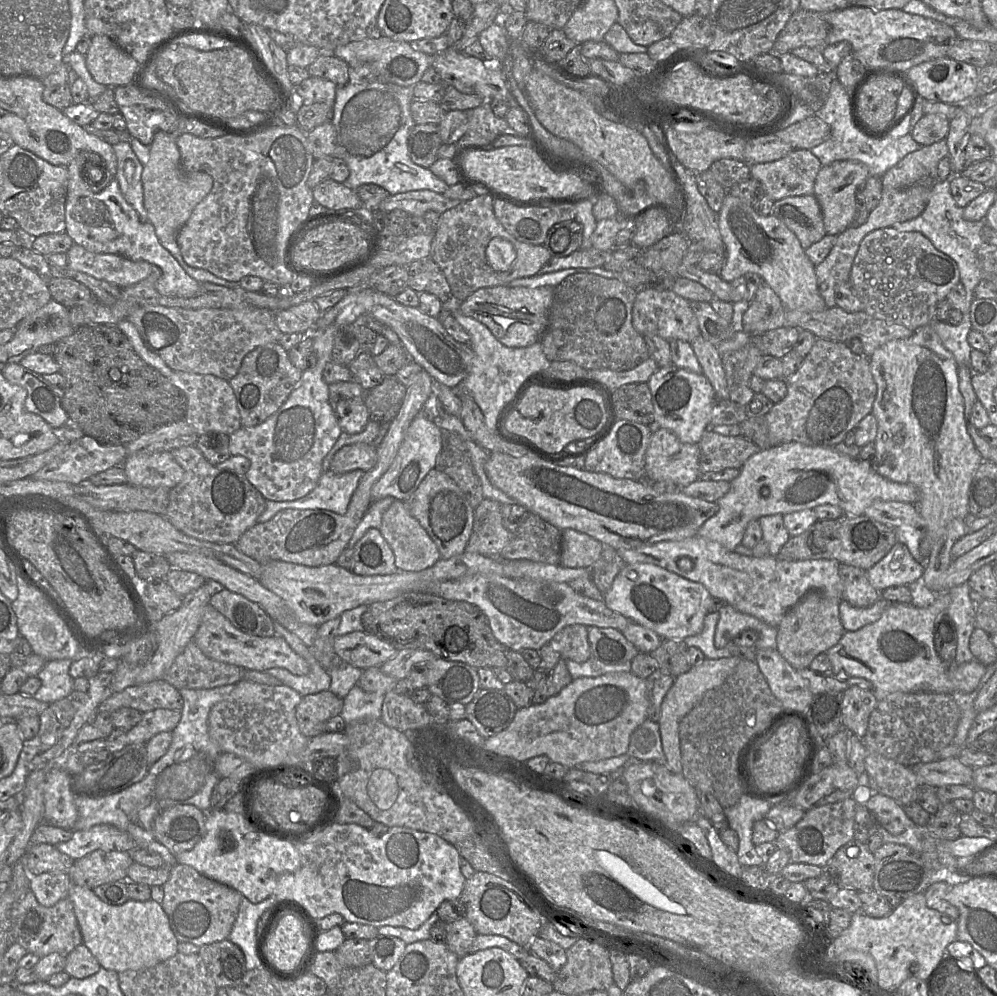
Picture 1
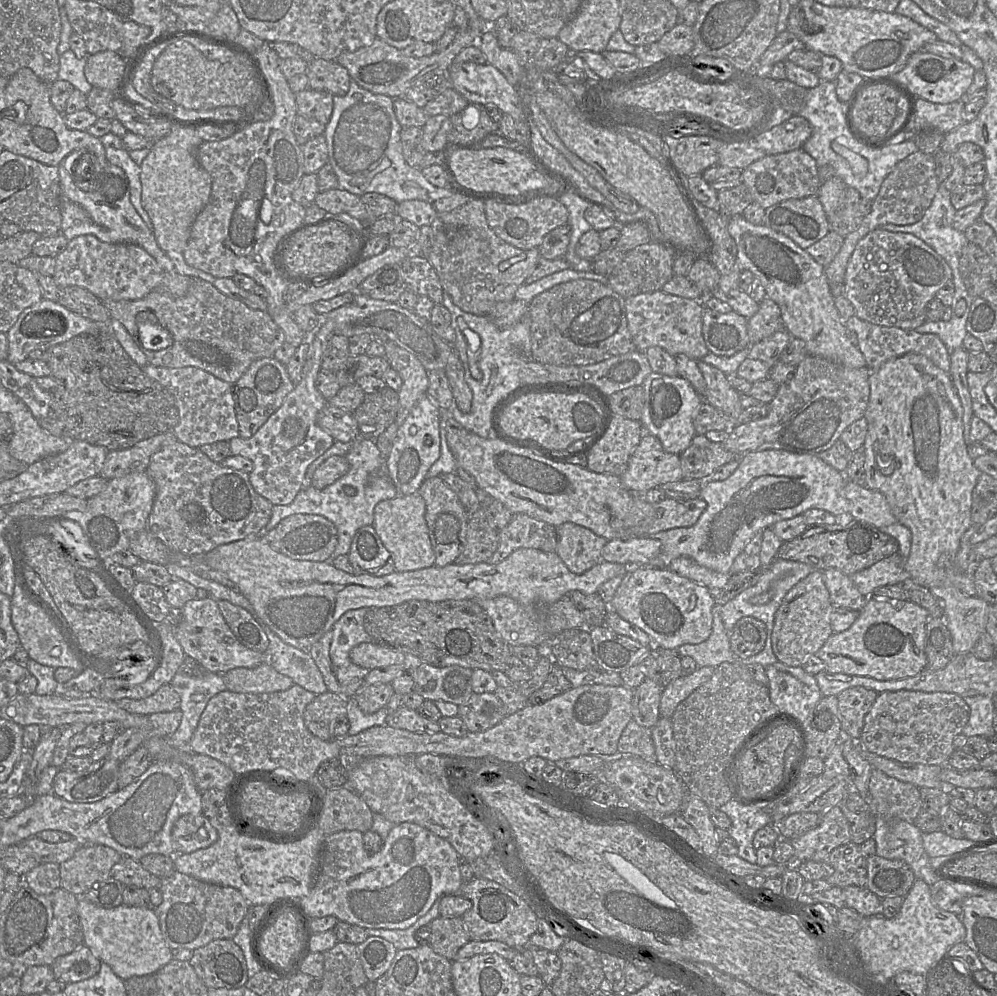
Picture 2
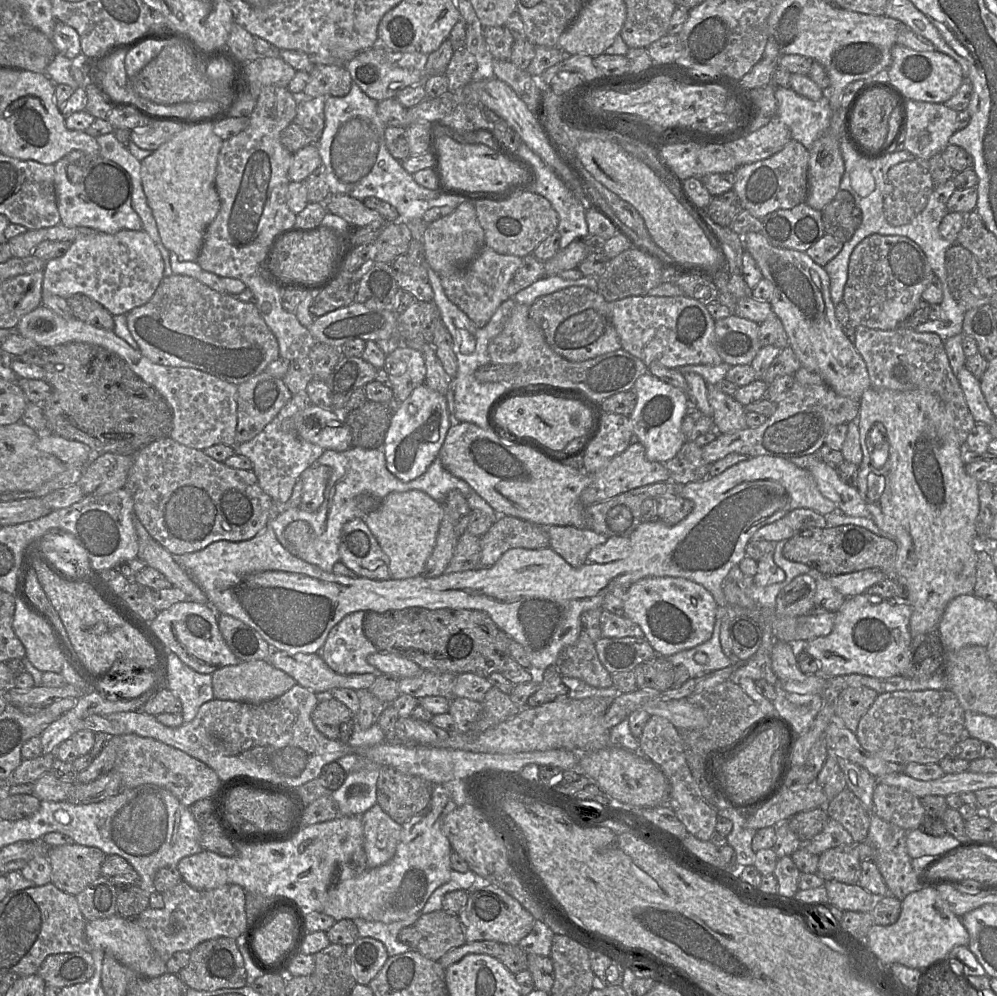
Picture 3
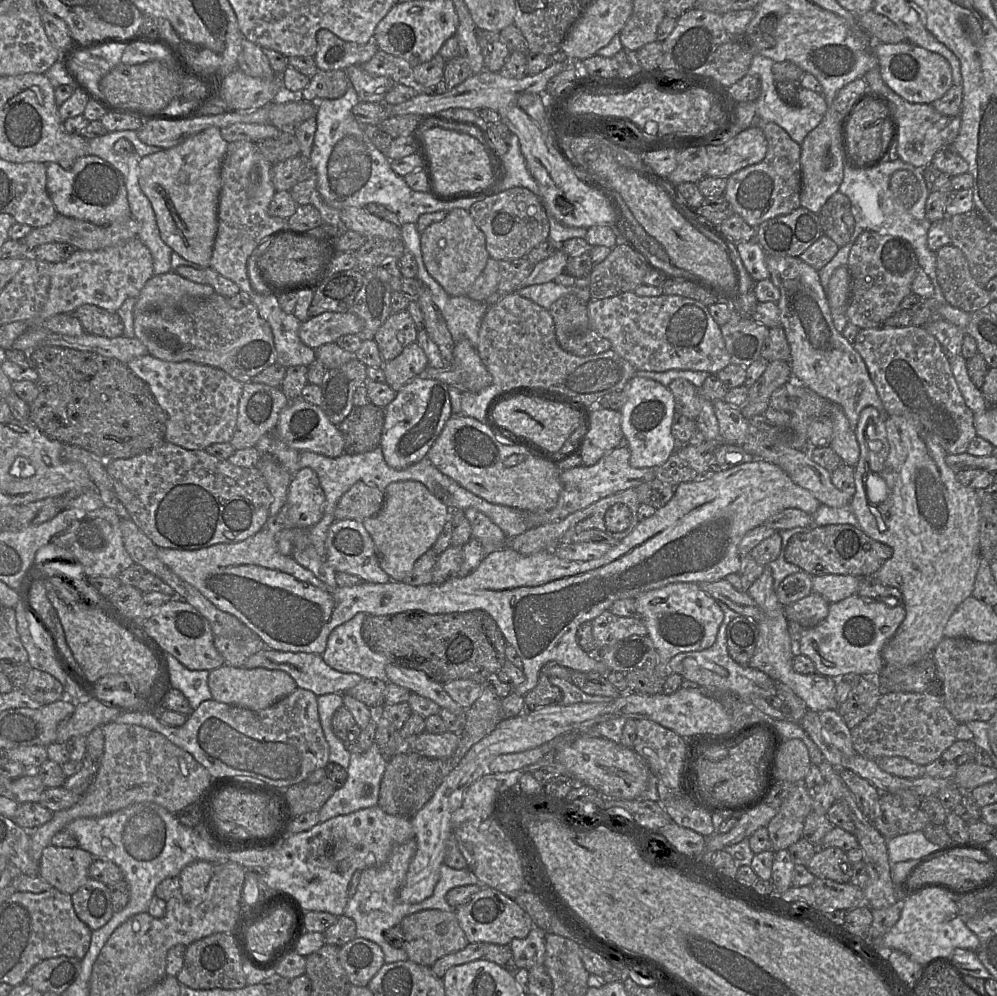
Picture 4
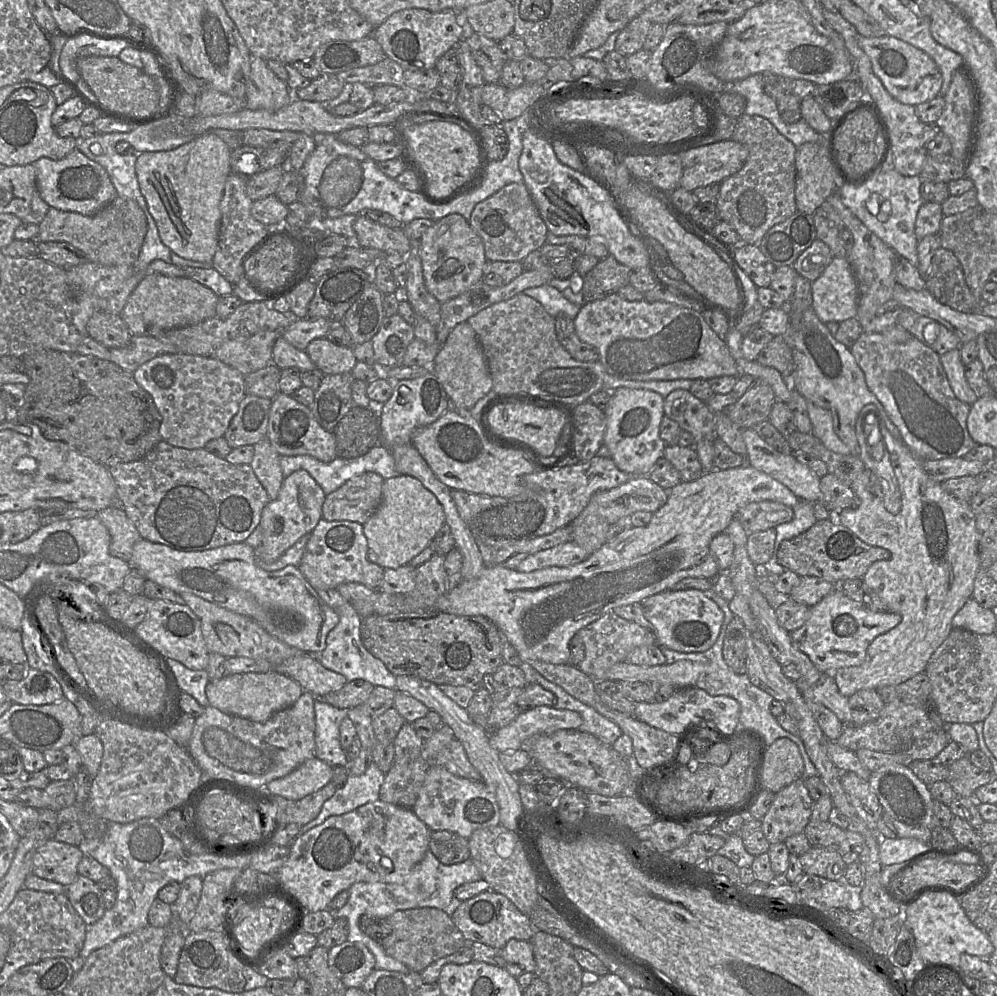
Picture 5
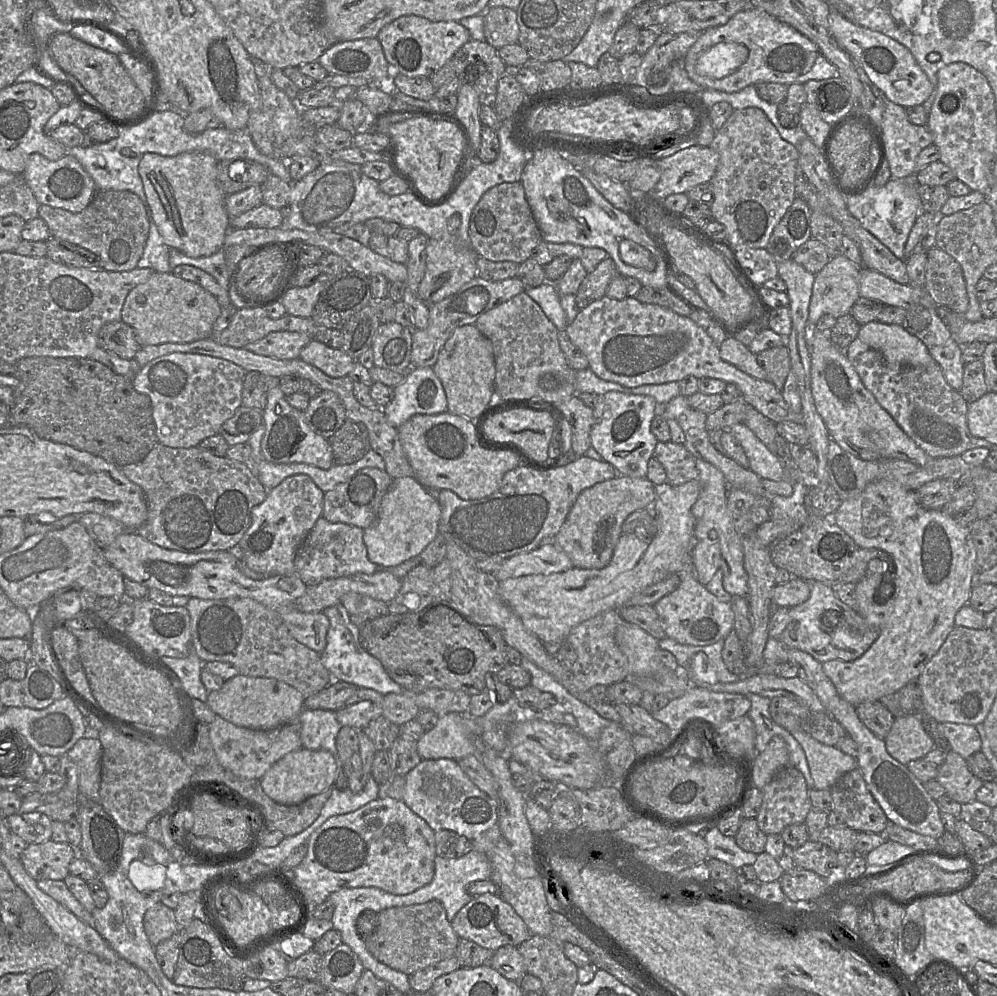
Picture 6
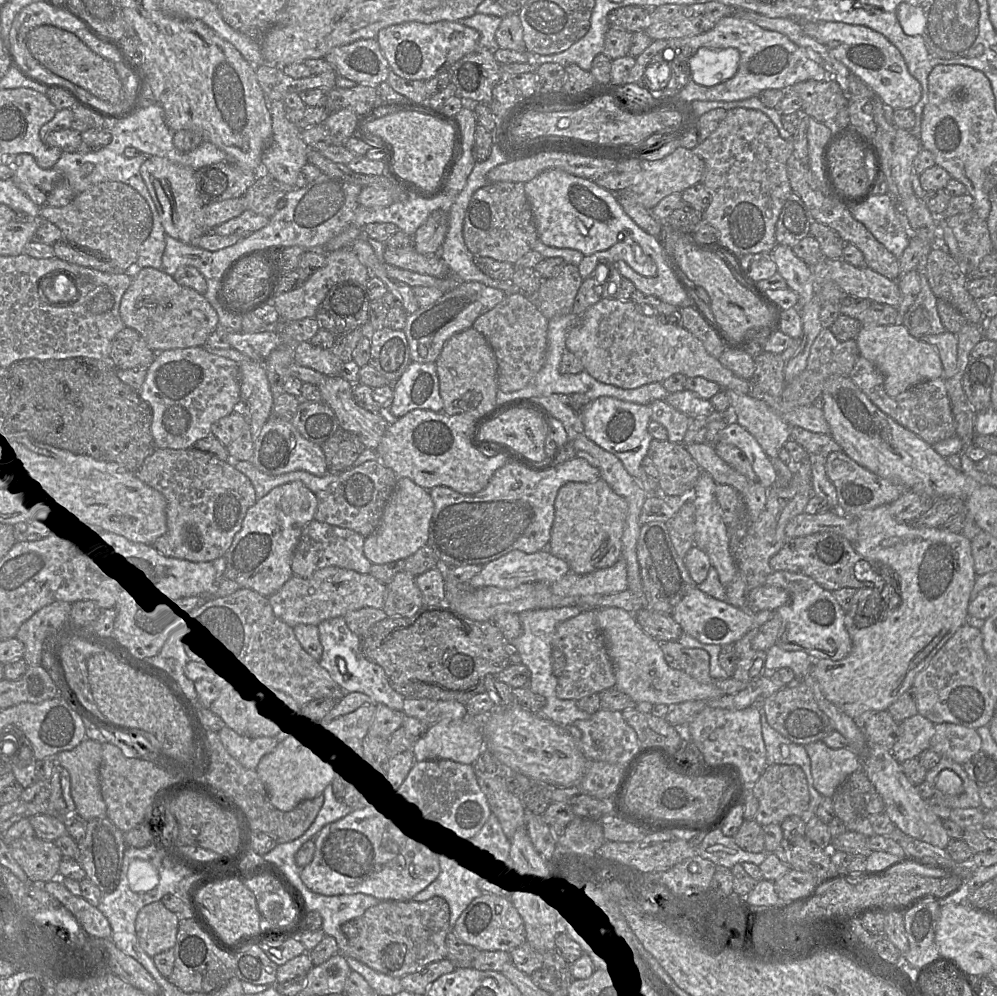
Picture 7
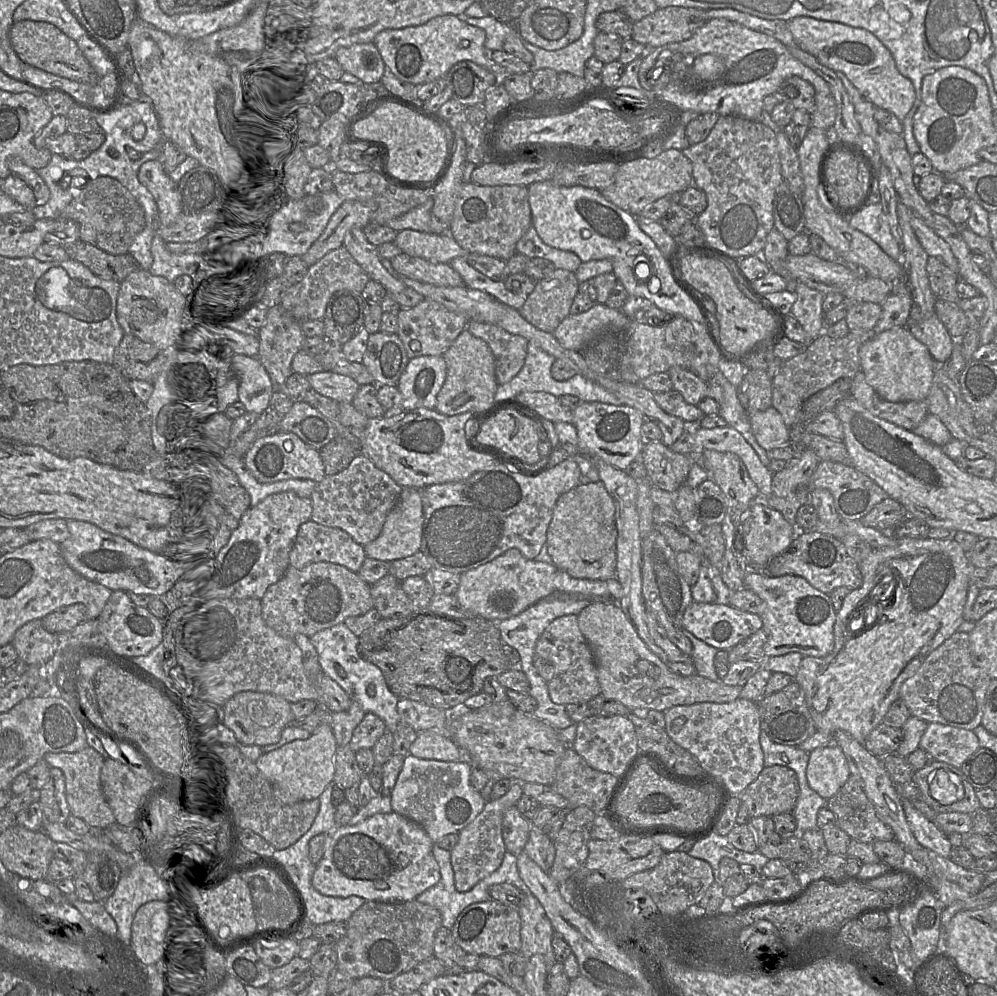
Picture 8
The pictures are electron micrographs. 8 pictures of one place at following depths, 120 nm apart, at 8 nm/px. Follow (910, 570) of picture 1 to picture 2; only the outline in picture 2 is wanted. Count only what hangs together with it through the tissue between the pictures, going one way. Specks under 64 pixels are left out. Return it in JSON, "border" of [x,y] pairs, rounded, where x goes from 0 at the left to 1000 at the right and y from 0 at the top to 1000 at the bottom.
{"border":[[[899,554],[872,570],[854,576],[853,580],[865,597],[873,599],[881,589],[904,586],[908,581],[913,580],[907,568],[907,559],[903,554]]]}

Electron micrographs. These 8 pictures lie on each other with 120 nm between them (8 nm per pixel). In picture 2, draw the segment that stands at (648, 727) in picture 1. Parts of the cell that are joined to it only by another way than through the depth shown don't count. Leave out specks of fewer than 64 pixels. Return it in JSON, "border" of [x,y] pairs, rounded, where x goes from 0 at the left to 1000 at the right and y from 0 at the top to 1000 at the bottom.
{"border":[[[634,722],[622,739],[620,754],[634,757],[647,763],[656,763],[657,751],[653,731],[642,729]]]}

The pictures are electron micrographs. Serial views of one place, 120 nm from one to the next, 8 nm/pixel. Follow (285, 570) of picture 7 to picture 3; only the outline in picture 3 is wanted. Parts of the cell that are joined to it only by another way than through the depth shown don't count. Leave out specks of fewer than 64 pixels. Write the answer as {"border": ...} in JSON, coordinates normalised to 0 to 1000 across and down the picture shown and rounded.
{"border":[[[315,466],[301,477],[303,498],[300,510],[308,514],[318,513],[325,502],[325,492],[332,477],[332,471],[326,467]]]}

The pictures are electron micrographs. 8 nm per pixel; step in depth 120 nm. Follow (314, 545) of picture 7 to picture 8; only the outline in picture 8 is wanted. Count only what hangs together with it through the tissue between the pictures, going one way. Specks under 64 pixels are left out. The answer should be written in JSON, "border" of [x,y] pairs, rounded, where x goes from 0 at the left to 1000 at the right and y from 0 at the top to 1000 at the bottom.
{"border":[[[310,522],[300,529],[296,545],[290,556],[290,566],[291,569],[302,571],[313,565],[336,565],[358,575],[367,559],[365,548],[355,543],[343,531],[328,529]]]}

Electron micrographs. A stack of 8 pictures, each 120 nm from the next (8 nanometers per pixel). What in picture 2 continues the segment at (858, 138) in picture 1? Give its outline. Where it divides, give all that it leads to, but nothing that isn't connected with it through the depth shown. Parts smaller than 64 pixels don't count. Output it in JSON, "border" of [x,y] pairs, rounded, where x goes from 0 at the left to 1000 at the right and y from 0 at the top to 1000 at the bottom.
{"border":[[[823,81],[820,86],[809,89],[808,104],[800,115],[807,118],[814,128],[814,136],[805,146],[805,151],[817,160],[821,170],[822,187],[836,177],[841,177],[851,187],[862,193],[864,199],[877,202],[884,186],[898,166],[921,153],[917,140],[892,145],[877,150],[863,144],[853,135],[847,119],[847,106],[839,93],[838,81]]]}

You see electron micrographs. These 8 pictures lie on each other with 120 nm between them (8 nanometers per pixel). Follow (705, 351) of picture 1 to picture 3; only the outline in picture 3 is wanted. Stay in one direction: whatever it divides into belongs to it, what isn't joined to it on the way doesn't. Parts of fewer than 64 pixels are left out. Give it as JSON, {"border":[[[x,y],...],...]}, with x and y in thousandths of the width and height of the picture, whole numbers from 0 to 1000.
{"border":[[[710,387],[710,402],[715,412],[717,432],[720,435],[734,435],[749,430],[748,411],[735,398],[725,395],[718,387]]]}

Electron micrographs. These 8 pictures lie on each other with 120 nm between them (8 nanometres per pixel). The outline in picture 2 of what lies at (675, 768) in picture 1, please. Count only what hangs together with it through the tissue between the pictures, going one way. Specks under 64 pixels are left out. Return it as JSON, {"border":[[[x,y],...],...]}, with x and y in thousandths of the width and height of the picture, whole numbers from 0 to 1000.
{"border":[[[702,670],[693,677],[686,677],[665,690],[662,702],[662,720],[673,722],[679,709],[696,693],[709,685],[716,676],[716,670]]]}

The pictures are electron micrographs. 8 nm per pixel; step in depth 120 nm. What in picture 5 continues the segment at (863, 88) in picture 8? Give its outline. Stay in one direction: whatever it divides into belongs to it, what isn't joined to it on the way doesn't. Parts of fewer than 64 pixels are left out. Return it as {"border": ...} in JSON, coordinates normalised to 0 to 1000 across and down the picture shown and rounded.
{"border":[[[863,35],[861,43],[873,58],[877,73],[890,91],[902,102],[919,106],[937,99],[943,93],[946,83],[944,71],[938,61],[927,51],[892,35],[885,37]]]}

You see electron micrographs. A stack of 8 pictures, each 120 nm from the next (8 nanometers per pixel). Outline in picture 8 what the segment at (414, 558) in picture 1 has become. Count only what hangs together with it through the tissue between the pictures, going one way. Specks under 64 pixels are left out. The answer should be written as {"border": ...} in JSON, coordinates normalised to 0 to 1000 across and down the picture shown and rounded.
{"border":[[[403,489],[400,502],[388,517],[381,537],[373,544],[365,547],[368,559],[393,564],[410,559],[421,553],[424,537],[425,515],[421,492]]]}

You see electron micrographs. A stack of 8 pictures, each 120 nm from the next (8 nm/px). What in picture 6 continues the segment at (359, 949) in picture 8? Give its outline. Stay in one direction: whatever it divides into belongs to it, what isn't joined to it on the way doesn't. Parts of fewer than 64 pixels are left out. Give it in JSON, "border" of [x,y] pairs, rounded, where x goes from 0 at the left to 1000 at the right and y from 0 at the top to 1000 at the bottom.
{"border":[[[439,904],[381,915],[376,935],[364,943],[375,962],[408,979],[455,960],[461,945]]]}

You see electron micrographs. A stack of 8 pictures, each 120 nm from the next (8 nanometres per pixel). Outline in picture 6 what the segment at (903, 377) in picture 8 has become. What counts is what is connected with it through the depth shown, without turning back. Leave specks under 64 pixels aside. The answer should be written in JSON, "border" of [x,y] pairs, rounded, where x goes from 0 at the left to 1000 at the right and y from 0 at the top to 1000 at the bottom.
{"border":[[[875,322],[863,328],[860,339],[883,353],[889,362],[896,367],[930,367],[939,363],[930,347],[919,337],[912,335],[905,326]]]}

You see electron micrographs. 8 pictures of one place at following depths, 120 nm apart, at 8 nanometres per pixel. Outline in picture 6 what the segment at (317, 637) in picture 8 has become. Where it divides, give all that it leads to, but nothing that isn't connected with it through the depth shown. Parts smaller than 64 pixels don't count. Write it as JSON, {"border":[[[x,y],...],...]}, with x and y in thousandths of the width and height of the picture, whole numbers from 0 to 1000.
{"border":[[[343,606],[329,609],[323,613],[330,621],[331,629],[327,639],[327,650],[321,657],[321,663],[332,676],[334,683],[356,687],[359,691],[371,691],[383,698],[389,696],[403,697],[406,692],[391,681],[383,666],[367,655],[360,645],[360,630],[350,620]]]}

